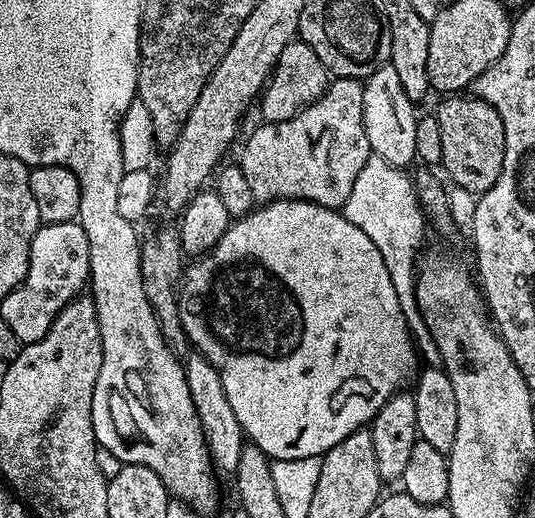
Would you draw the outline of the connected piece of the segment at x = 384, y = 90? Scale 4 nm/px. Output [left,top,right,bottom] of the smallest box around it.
[362,65,419,168]

